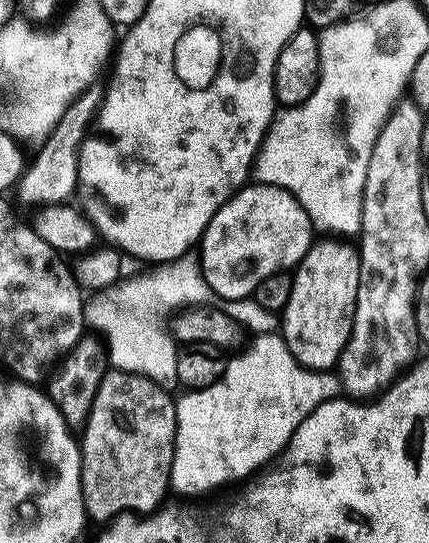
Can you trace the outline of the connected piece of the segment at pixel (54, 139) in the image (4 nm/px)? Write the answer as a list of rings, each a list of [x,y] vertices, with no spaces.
[[[90,87],[75,102],[64,111],[63,117],[57,122],[55,130],[40,146],[37,159],[26,168],[17,185],[19,197],[32,205],[66,202],[76,192],[77,188],[77,150],[81,140],[85,138],[93,121],[96,110],[100,106],[102,92]]]

